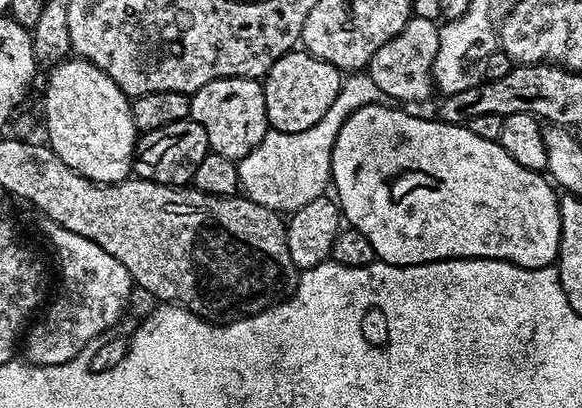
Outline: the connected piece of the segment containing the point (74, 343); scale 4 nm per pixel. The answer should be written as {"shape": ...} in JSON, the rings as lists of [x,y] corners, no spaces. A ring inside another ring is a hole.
{"shape":[[[45,221],[43,227],[45,227],[45,237],[49,240],[49,245],[53,248],[54,255],[57,256],[57,273],[61,276],[61,282],[57,285],[57,294],[54,295],[53,302],[49,305],[49,310],[47,310],[45,314],[43,314],[44,312],[40,314],[40,317],[42,316],[41,321],[34,320],[32,322],[32,325],[34,324],[33,330],[31,330],[31,325],[31,328],[28,330],[28,333],[30,332],[29,338],[27,338],[28,333],[24,338],[23,349],[25,345],[26,354],[24,353],[24,356],[27,358],[30,365],[51,365],[54,367],[60,367],[60,365],[67,364],[68,361],[88,343],[88,341],[90,341],[90,343],[96,342],[98,338],[102,335],[108,334],[110,330],[112,330],[109,328],[111,328],[112,325],[124,315],[125,304],[128,303],[129,296],[131,296],[132,293],[135,293],[135,286],[131,279],[131,275],[127,271],[127,267],[123,267],[123,263],[119,263],[119,259],[115,259],[115,255],[107,255],[107,251],[103,251],[103,247],[99,247],[99,243],[91,243],[91,239],[83,239],[83,235],[75,235],[75,231],[67,231],[67,227],[59,227],[53,221]]]}

